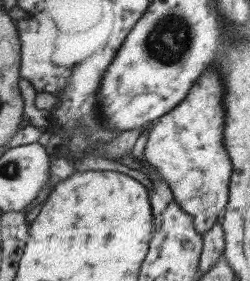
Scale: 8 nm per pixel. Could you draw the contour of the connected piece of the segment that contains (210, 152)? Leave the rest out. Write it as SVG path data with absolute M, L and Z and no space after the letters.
M210 65L192 83L184 99L152 125L143 150L146 162L164 178L172 190L172 198L182 211L192 216L194 229L200 234L216 224L218 213L227 204L232 165L222 143L222 94L222 79L218 77L216 67Z

